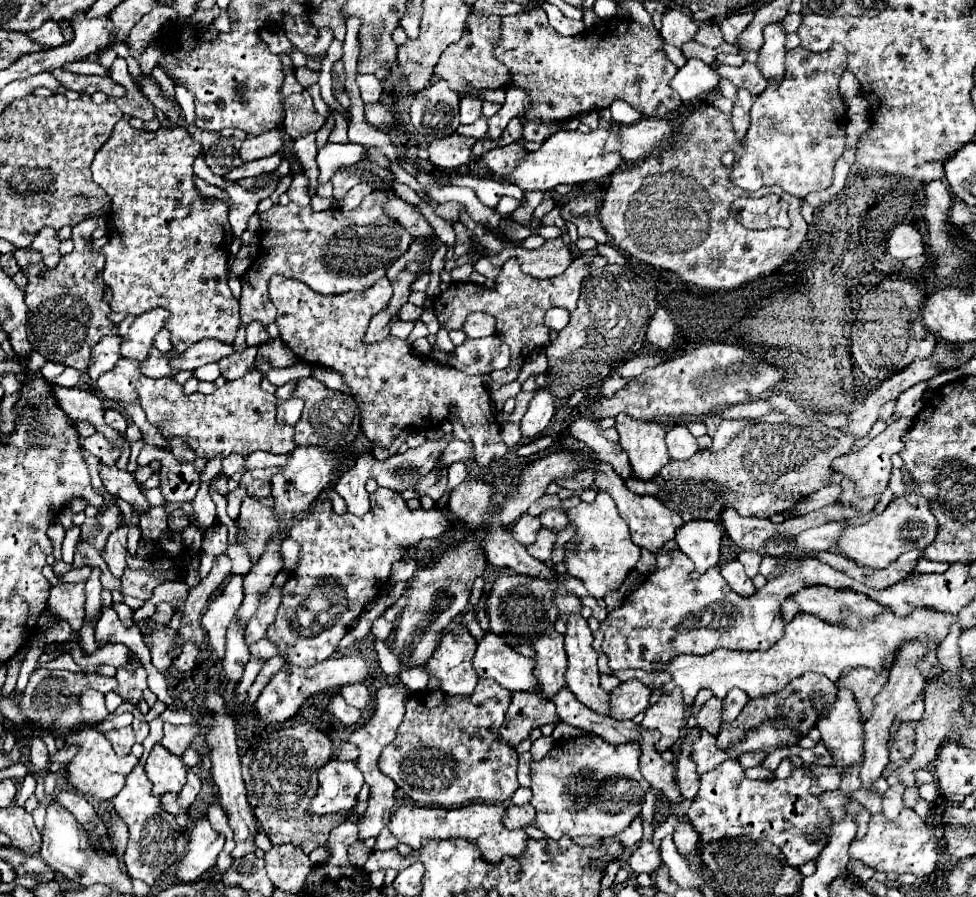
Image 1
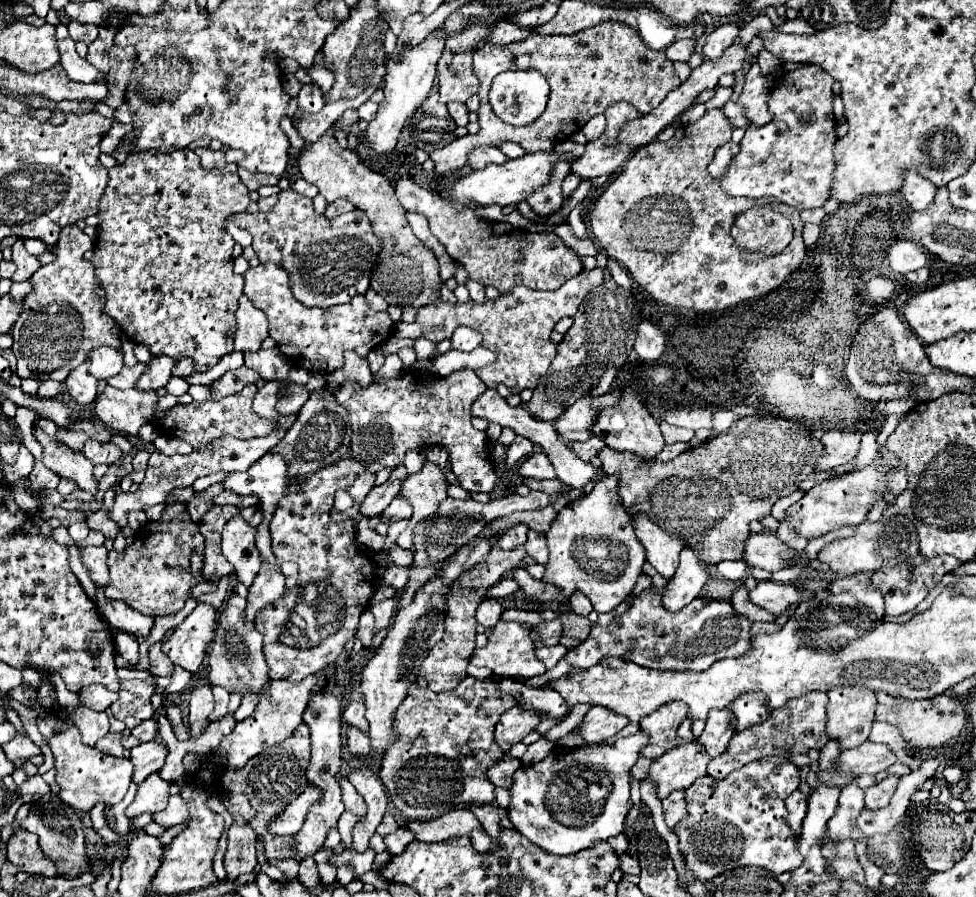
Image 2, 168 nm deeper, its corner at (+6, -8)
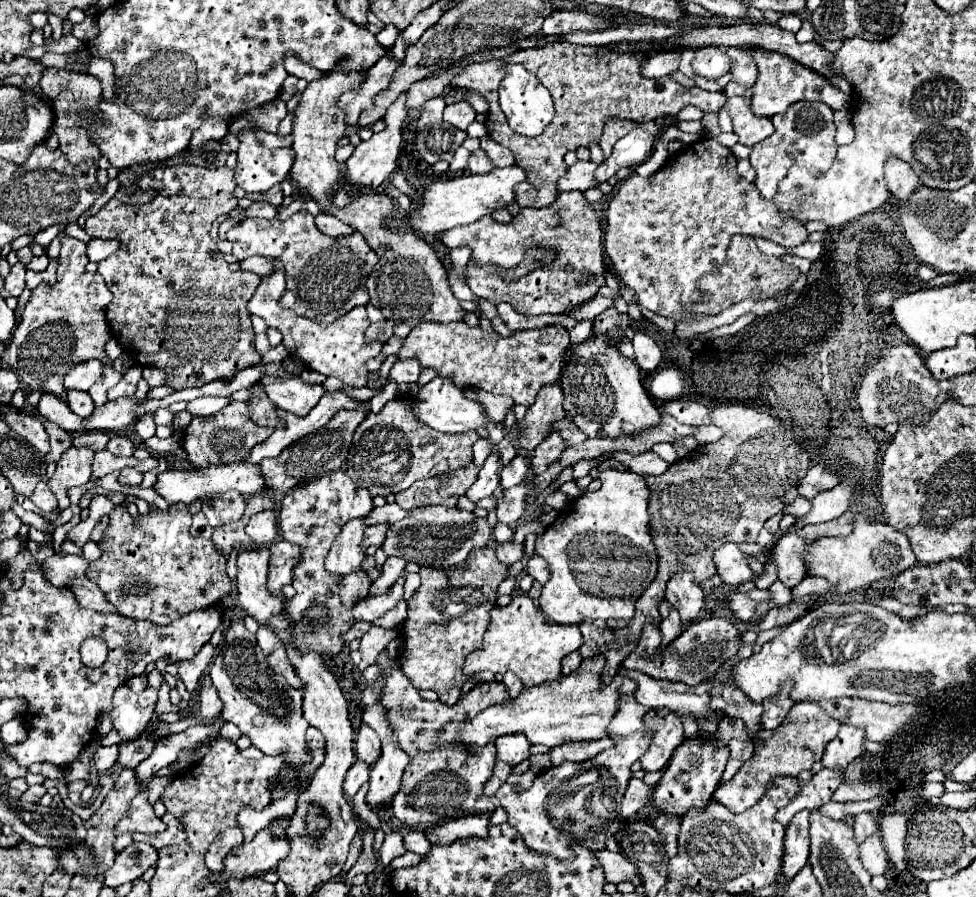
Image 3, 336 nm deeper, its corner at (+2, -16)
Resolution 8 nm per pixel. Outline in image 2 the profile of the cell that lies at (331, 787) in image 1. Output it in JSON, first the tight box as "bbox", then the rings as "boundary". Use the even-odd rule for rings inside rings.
{"bbox":[269,784,321,836],"boundary":[[[309,784],[309,788],[293,802],[289,804],[271,824],[269,830],[277,836],[287,836],[287,834],[295,834],[299,832],[299,828],[303,826],[303,820],[307,818],[307,812],[311,808],[311,804],[315,804],[315,800],[319,800],[321,796],[321,788],[315,788],[313,784]]]}

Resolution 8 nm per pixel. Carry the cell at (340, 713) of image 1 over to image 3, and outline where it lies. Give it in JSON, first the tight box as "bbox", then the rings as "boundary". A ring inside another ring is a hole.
{"bbox":[343,762,369,800],"boundary":[[[355,762],[353,768],[347,772],[345,782],[343,782],[343,792],[349,796],[349,800],[357,794],[357,790],[361,788],[363,782],[369,780],[369,766],[365,766],[365,762]]]}

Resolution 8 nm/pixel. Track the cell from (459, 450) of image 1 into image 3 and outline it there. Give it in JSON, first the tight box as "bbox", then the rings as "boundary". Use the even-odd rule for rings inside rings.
{"bbox":[367,504,409,526],"boundary":[[[385,504],[383,508],[373,508],[367,516],[367,526],[375,526],[375,524],[391,524],[397,520],[403,520],[409,512],[399,508],[397,504]]]}

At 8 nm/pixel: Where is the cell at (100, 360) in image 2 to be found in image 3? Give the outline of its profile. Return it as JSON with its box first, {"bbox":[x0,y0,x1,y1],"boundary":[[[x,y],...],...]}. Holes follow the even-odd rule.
{"bbox":[63,360,101,390],"boundary":[[[87,360],[83,364],[77,364],[63,376],[63,386],[67,390],[89,390],[95,382],[101,380],[101,362],[99,360]]]}

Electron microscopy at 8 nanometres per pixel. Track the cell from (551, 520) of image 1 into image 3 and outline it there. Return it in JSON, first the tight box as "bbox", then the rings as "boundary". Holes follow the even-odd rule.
{"bbox":[527,556,549,584],"boundary":[[[531,556],[527,562],[527,574],[533,576],[539,584],[545,584],[549,580],[549,572],[547,572],[547,562],[541,560],[541,556]]]}

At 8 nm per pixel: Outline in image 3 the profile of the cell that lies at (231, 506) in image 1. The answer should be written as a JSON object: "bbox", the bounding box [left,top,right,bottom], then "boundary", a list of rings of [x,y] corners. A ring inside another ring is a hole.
{"bbox":[245,510,279,546],"boundary":[[[263,510],[263,512],[255,514],[255,516],[251,516],[245,532],[253,538],[253,542],[255,542],[257,546],[271,544],[271,542],[277,538],[277,534],[279,534],[275,512]]]}

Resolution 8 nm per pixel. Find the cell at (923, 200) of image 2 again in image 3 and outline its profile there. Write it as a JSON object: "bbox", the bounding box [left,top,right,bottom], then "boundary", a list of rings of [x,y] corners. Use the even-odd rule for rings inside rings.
{"bbox":[885,158,921,202],"boundary":[[[887,158],[885,182],[887,182],[891,196],[895,196],[897,200],[903,200],[903,202],[907,202],[907,198],[913,194],[913,190],[921,184],[919,176],[915,176],[913,168],[899,158]]]}

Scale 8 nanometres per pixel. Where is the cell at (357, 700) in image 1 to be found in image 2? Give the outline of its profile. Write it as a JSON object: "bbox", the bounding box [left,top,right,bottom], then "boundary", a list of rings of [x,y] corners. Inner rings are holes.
{"bbox":[343,702,369,732],"boundary":[[[349,702],[345,712],[343,712],[343,718],[347,724],[353,724],[355,728],[367,732],[369,724],[367,724],[367,718],[365,718],[365,704],[363,702]]]}

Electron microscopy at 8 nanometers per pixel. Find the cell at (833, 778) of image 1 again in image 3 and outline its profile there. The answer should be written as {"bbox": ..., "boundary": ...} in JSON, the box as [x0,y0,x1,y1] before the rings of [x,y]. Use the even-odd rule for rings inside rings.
{"bbox":[781,810,809,880],"boundary":[[[803,810],[793,816],[789,828],[785,830],[783,840],[783,868],[781,874],[785,880],[791,880],[809,858],[809,810]]]}

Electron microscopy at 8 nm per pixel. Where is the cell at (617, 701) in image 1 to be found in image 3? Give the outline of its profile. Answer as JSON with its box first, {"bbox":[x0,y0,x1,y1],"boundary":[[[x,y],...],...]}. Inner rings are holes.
{"bbox":[551,738,613,766],"boundary":[[[601,738],[601,740],[591,740],[591,742],[563,742],[555,748],[551,748],[551,766],[559,766],[563,762],[583,762],[589,760],[593,756],[597,756],[597,752],[611,748],[613,740],[611,738]]]}

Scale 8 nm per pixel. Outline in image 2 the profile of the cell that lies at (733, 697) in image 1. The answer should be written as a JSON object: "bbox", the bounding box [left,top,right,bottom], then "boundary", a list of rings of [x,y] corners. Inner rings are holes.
{"bbox":[727,694,769,730],"boundary":[[[743,694],[737,700],[733,700],[727,706],[733,712],[733,718],[731,718],[733,728],[743,730],[743,728],[747,728],[751,724],[757,724],[757,722],[765,720],[769,710],[765,708],[763,698],[765,698],[763,694]]]}

